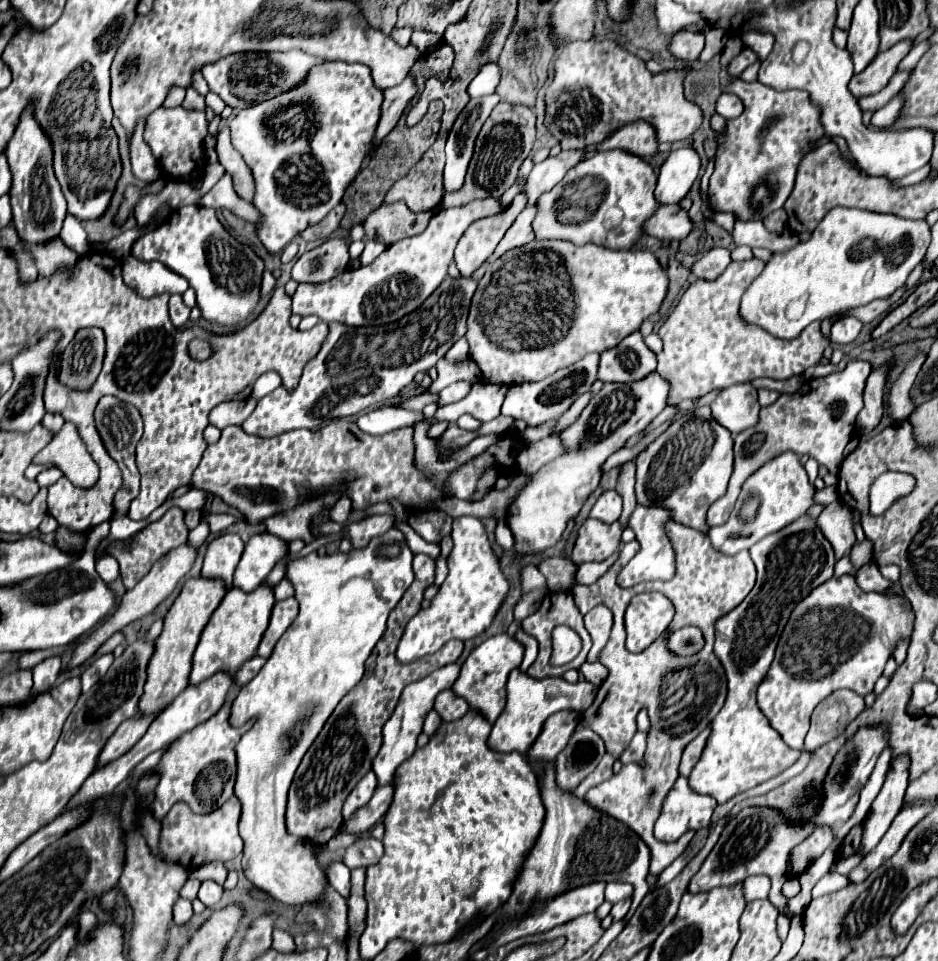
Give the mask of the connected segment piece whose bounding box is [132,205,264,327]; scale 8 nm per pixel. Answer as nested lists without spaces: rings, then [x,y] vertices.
[[[202,205],[174,209],[158,229],[144,233],[140,241],[132,245],[132,255],[140,261],[160,261],[188,279],[196,291],[202,317],[210,323],[234,327],[246,321],[260,301],[264,261],[222,227],[214,209]]]

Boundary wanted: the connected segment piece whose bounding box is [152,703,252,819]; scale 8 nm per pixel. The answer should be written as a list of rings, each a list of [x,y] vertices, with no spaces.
[[[224,703],[222,709],[212,719],[208,719],[208,723],[194,727],[192,731],[184,733],[168,747],[164,759],[156,767],[162,775],[156,787],[156,799],[152,803],[152,811],[156,819],[162,819],[170,811],[170,807],[178,801],[188,803],[190,809],[196,813],[210,813],[218,809],[228,797],[234,795],[234,779],[236,779],[234,747],[240,741],[240,737],[250,729],[252,721],[236,729],[230,727],[228,715],[230,715],[230,705]]]

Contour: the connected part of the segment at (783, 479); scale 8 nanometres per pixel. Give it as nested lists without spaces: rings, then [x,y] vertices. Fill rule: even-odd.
[[[780,453],[776,459],[764,463],[764,467],[754,471],[744,481],[742,493],[734,505],[734,511],[730,513],[730,519],[720,527],[712,527],[708,531],[708,537],[718,551],[726,555],[736,555],[742,549],[750,549],[762,537],[780,531],[782,527],[802,517],[806,509],[814,505],[812,495],[814,485],[810,483],[808,473],[800,463],[800,457],[796,453]]]

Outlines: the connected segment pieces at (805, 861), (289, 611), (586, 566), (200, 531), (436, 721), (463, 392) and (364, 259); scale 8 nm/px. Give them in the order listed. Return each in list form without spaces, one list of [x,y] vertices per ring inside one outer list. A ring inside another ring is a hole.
[[[816,825],[814,831],[798,843],[788,855],[788,877],[802,875],[832,843],[836,841],[836,833],[828,825]]]
[[[288,597],[284,601],[274,603],[272,615],[270,615],[270,625],[262,637],[262,643],[258,647],[258,655],[262,655],[262,657],[272,655],[274,645],[278,643],[278,639],[282,637],[286,627],[296,619],[296,615],[298,615],[298,601],[294,597]]]
[[[614,553],[612,557],[608,557],[608,559],[602,561],[602,563],[582,563],[582,565],[578,567],[578,573],[576,573],[578,583],[582,583],[582,585],[594,583],[598,577],[602,577],[602,575],[614,565],[616,559],[618,559],[618,553]]]
[[[206,493],[206,499],[204,499],[204,507],[202,507],[202,519],[200,519],[198,527],[196,527],[196,529],[192,529],[192,531],[190,531],[190,535],[188,535],[188,541],[190,541],[192,545],[196,545],[196,547],[198,547],[200,543],[204,543],[204,541],[208,539],[208,535],[210,535],[208,515],[210,515],[212,499],[214,499],[214,495],[212,495],[212,493]]]
[[[436,709],[428,711],[428,715],[424,717],[424,729],[422,729],[422,731],[424,731],[426,735],[432,735],[432,731],[436,731],[438,725],[440,725],[440,715],[436,713]]]
[[[456,381],[452,385],[448,385],[446,389],[440,391],[440,401],[438,405],[446,405],[446,403],[454,403],[454,401],[460,401],[462,397],[468,395],[472,383],[470,381]]]
[[[367,241],[365,243],[365,248],[360,255],[361,266],[367,266],[370,264],[386,248],[387,246],[382,243],[378,243],[376,241]],[[375,247],[378,247],[378,251]]]

